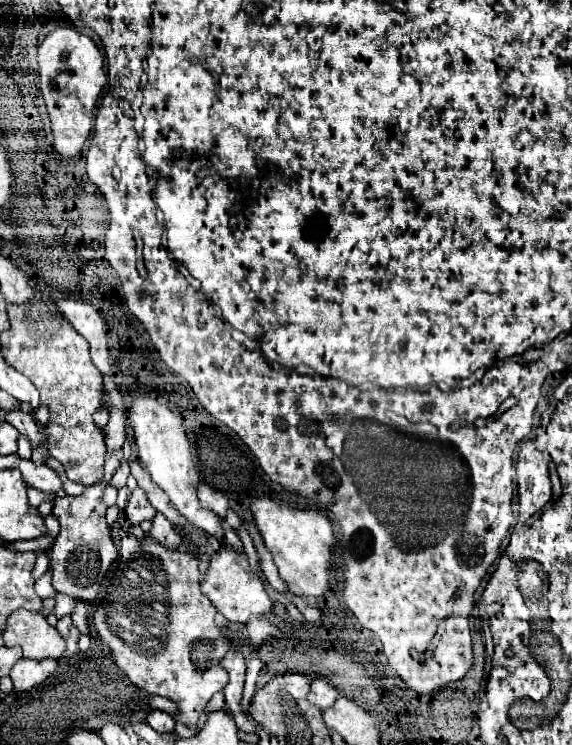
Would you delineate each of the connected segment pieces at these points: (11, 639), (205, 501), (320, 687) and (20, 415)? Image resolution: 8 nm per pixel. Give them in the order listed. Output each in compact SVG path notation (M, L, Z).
M15 610L3 630L5 646L21 646L25 658L61 658L65 642L59 632L47 624L41 612Z
M199 484L199 500L201 500L203 508L213 510L221 518L227 516L229 502L227 502L227 498L219 490L215 490L215 488L207 486L207 484Z
M313 680L311 682L311 690L309 690L309 702L319 706L321 710L327 710L333 702L337 700L337 690L327 684L325 680Z
M21 408L9 410L7 412L7 422L13 424L21 434L25 434L31 440L31 448L35 448L35 444L39 440L39 432L37 432L37 426L35 426L33 418L27 412L23 412Z

